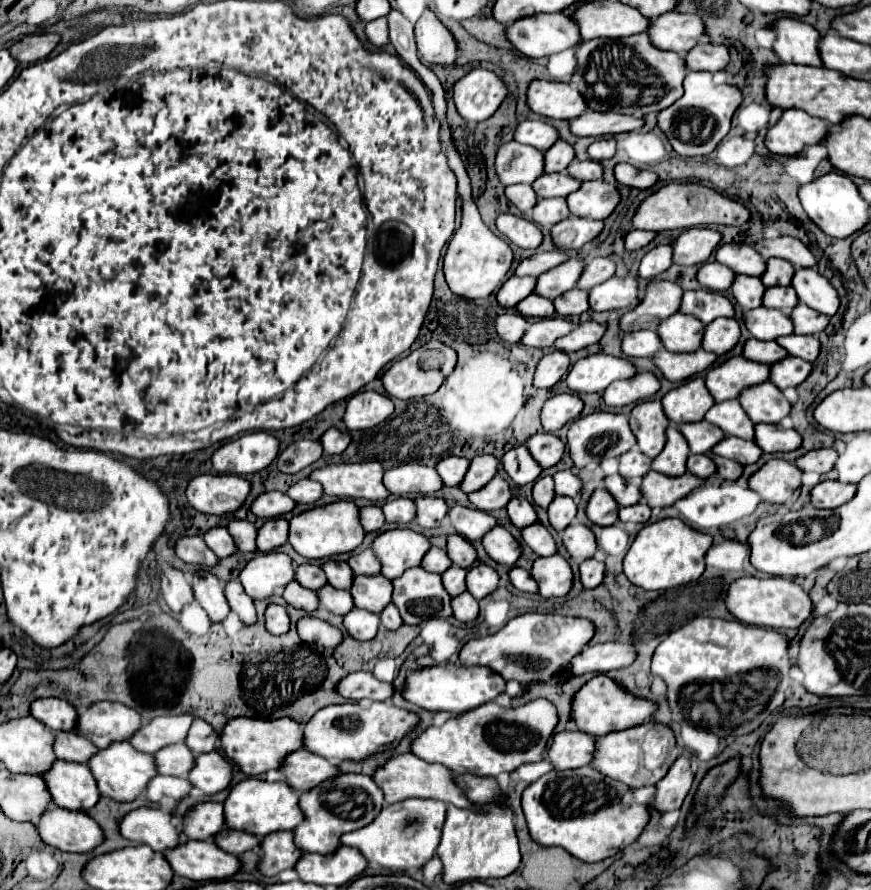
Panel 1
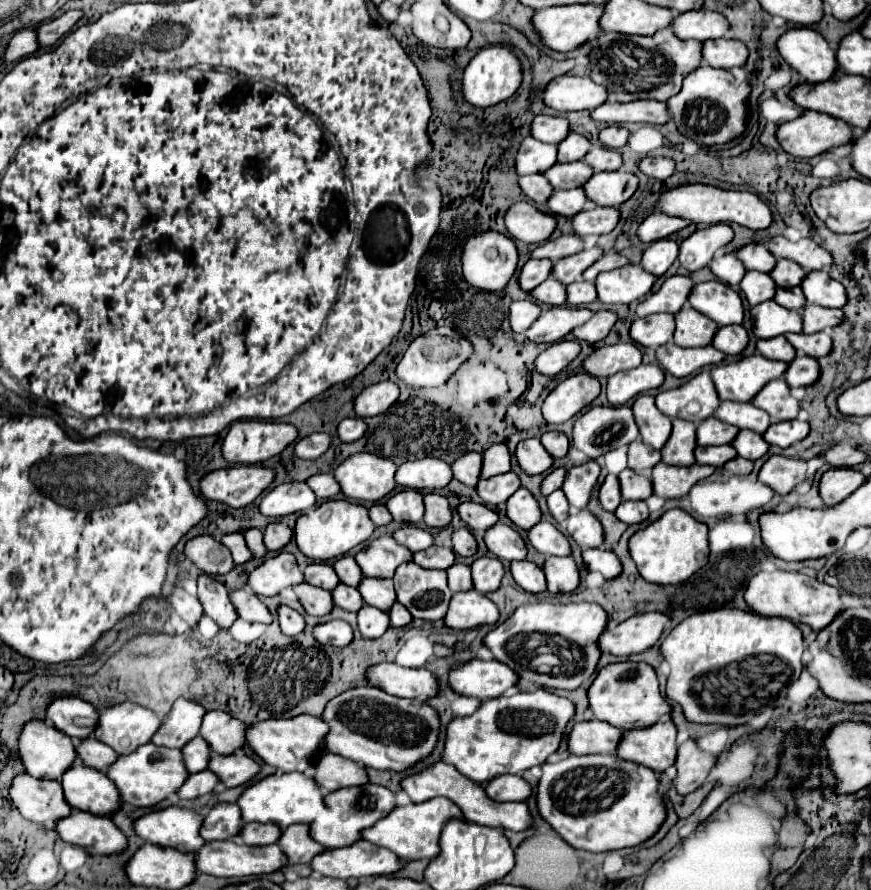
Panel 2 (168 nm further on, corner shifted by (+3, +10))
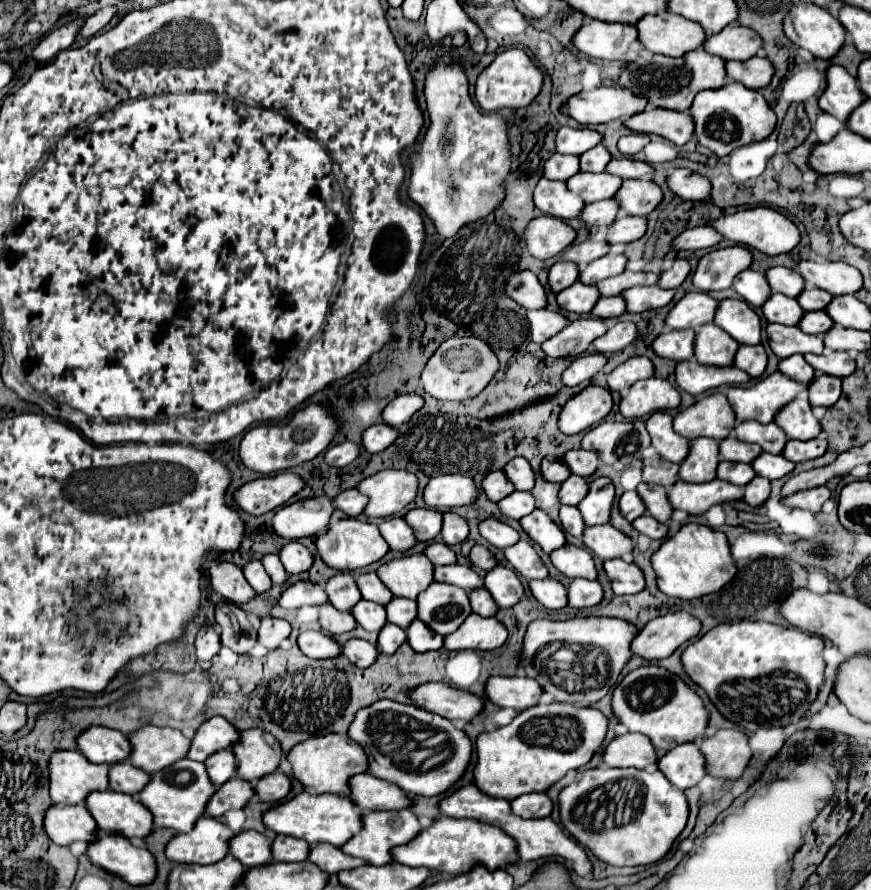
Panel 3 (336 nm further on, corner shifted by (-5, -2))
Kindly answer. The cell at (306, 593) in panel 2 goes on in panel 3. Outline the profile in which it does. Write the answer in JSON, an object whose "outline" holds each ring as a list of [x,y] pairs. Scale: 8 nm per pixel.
{"outline":[[[330,602],[320,604],[318,612],[320,612],[320,626],[322,626],[322,630],[330,632],[332,636],[350,632],[356,626],[356,620],[350,616],[350,612],[340,612]]]}

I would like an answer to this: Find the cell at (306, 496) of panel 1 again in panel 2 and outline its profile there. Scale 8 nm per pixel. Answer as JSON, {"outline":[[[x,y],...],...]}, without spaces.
{"outline":[[[316,474],[308,478],[308,486],[314,490],[318,500],[330,500],[336,494],[340,494],[340,484],[332,474]]]}

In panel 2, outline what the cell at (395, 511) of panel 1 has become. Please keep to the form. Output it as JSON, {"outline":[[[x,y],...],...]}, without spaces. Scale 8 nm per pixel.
{"outline":[[[402,490],[388,500],[388,510],[396,522],[418,524],[424,518],[424,496],[416,490]]]}

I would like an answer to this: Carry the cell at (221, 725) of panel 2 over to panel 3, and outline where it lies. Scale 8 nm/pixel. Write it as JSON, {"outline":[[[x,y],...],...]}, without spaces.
{"outline":[[[242,730],[240,744],[230,748],[236,756],[236,774],[242,780],[256,782],[274,772],[284,756],[278,740],[264,730]]]}

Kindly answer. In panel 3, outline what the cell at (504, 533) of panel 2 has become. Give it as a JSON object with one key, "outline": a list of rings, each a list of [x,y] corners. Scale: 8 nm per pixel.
{"outline":[[[518,540],[518,544],[504,548],[504,556],[514,566],[514,570],[526,580],[534,580],[534,578],[542,580],[548,576],[548,570],[542,564],[540,556],[532,548],[532,544],[526,540]]]}

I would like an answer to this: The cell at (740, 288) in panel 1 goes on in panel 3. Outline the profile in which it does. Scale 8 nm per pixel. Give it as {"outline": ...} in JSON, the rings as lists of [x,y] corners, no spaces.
{"outline":[[[772,294],[768,296],[766,304],[762,304],[762,312],[768,322],[778,322],[778,324],[792,324],[796,326],[798,320],[802,318],[804,310],[796,304],[794,298],[788,298],[784,294]]]}

